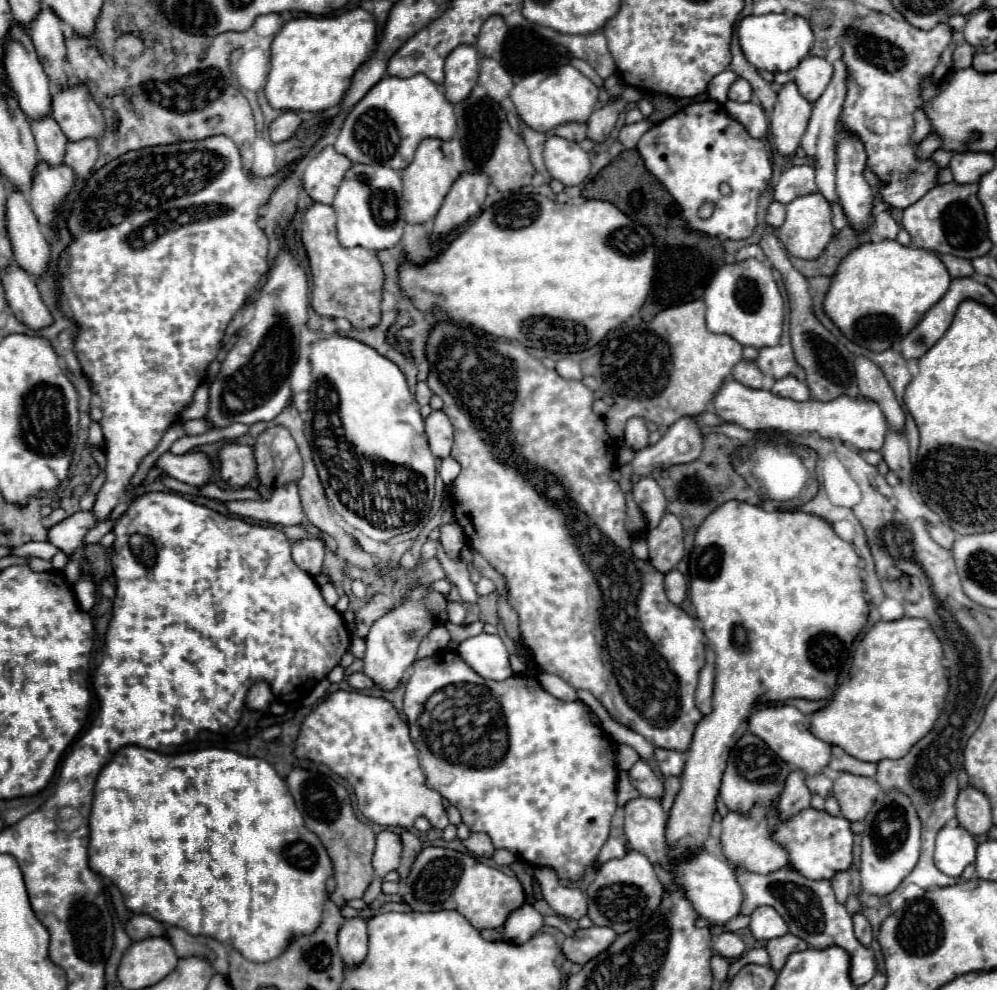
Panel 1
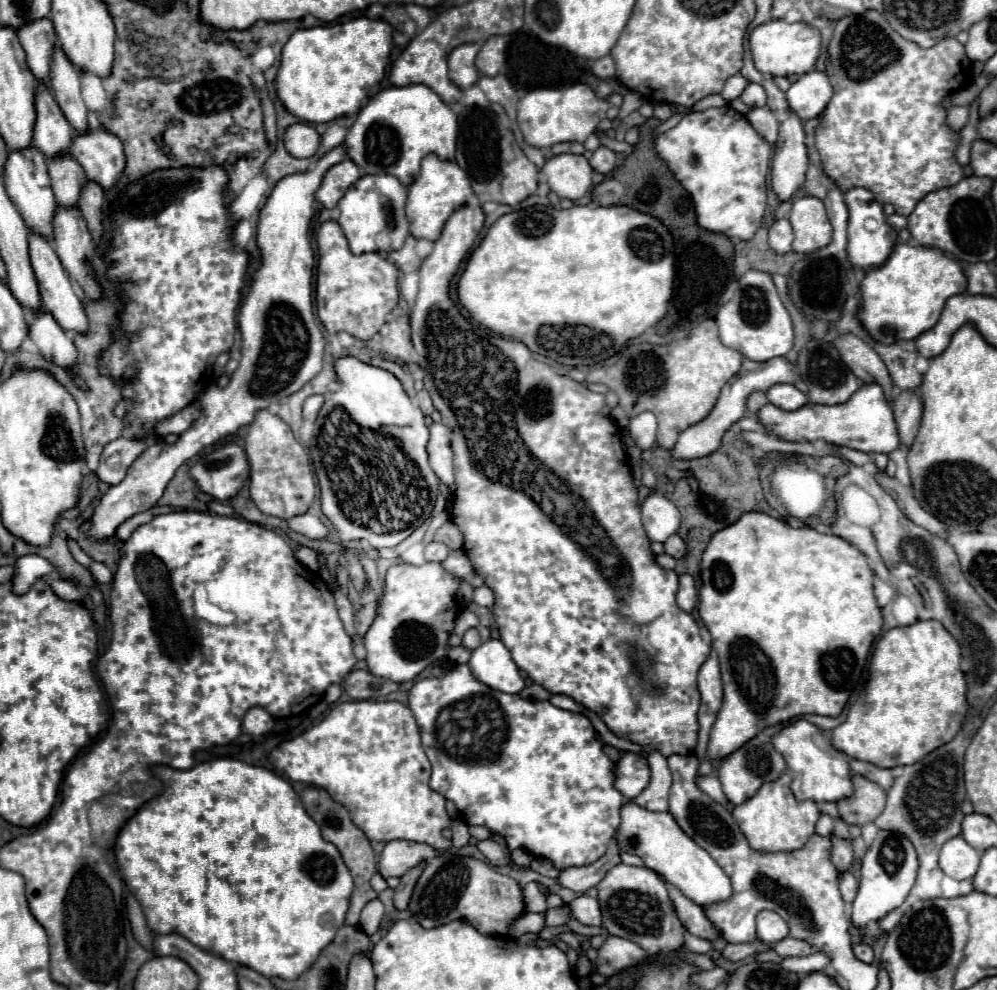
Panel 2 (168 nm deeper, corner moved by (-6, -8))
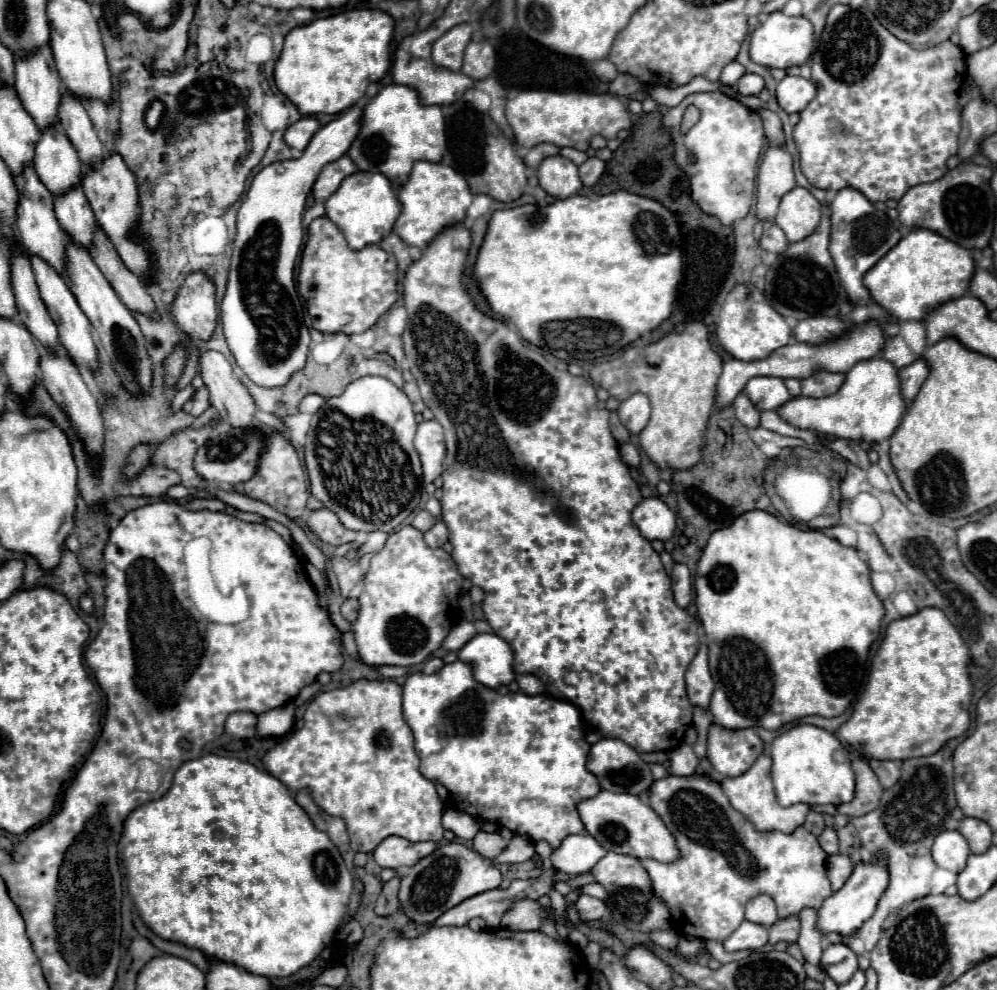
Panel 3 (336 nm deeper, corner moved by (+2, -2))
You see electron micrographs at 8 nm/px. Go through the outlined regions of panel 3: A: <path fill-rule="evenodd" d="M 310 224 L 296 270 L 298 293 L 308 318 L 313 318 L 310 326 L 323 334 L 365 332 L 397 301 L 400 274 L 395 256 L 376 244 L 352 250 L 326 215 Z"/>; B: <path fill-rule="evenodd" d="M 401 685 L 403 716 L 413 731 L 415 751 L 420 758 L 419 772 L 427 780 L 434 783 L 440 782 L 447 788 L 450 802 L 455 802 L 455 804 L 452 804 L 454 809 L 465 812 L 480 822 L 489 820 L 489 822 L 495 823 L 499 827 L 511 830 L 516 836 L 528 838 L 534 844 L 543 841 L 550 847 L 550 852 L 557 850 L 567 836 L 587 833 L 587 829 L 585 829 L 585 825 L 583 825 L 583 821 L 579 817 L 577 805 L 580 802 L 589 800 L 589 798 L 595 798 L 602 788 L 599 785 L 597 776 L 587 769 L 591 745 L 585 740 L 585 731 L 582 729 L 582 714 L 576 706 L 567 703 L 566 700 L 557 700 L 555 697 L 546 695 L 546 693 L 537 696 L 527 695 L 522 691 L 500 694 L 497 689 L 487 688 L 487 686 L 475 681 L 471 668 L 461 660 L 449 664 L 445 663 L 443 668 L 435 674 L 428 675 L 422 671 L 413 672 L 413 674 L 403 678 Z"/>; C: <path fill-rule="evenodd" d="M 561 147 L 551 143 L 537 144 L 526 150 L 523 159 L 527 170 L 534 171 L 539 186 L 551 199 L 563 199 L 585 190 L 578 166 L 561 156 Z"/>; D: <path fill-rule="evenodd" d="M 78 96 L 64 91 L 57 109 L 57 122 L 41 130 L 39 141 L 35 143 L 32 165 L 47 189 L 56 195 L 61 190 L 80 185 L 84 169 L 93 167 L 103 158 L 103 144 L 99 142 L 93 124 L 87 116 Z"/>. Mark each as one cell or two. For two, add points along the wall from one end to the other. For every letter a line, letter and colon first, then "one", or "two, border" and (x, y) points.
A: one
B: one
C: two, border (559, 154), (548, 155), (533, 170)
D: two, border (57, 121), (71, 144), (85, 167)

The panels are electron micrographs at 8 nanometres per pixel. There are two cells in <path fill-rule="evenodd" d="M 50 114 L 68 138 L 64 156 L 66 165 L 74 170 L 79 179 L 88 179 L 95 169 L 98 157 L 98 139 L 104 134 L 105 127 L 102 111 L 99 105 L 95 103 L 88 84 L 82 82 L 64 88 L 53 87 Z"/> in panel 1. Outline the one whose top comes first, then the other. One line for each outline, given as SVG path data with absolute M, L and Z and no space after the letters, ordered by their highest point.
M84 82L64 88L53 87L50 114L68 141L100 139L104 134L102 111L95 103L88 84Z
M83 138L80 141L67 142L64 161L79 179L88 179L95 169L97 157L98 139Z

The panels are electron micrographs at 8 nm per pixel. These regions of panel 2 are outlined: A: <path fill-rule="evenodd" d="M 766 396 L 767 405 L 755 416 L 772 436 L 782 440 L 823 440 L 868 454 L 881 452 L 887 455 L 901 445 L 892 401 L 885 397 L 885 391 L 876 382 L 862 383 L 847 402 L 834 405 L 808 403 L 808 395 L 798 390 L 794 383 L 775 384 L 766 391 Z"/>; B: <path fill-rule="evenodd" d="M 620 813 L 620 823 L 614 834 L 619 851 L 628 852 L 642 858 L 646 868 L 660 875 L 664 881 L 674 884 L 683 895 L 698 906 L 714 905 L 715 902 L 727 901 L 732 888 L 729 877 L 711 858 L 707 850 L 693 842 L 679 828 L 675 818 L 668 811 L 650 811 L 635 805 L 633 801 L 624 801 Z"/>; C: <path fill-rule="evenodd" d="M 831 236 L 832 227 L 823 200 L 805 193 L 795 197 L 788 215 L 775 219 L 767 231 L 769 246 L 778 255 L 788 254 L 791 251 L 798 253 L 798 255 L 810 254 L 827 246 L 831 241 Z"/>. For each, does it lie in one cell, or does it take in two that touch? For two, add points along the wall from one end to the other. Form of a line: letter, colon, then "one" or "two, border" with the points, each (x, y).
A: two, border (768, 403), (787, 410), (796, 409), (808, 403)
B: one
C: two, border (787, 216), (786, 218), (792, 228), (792, 250)

